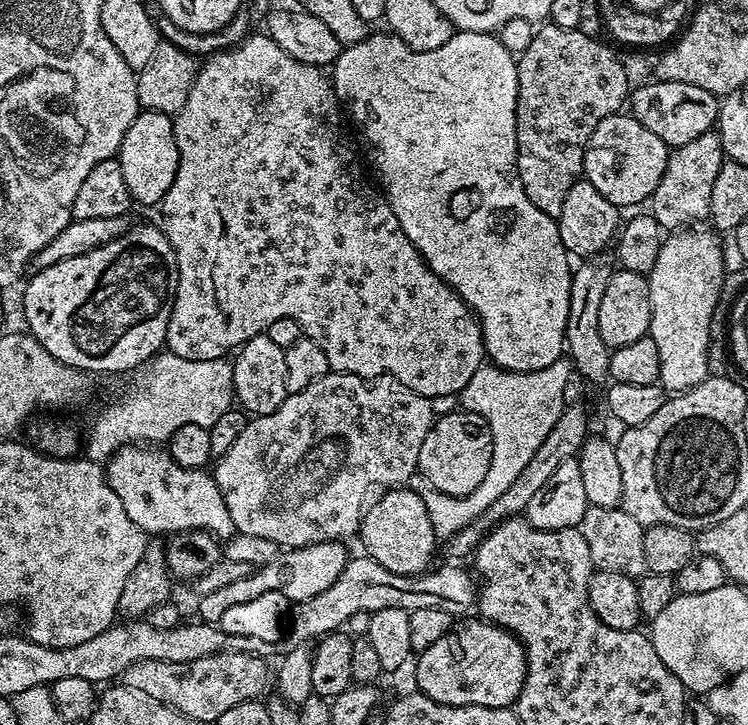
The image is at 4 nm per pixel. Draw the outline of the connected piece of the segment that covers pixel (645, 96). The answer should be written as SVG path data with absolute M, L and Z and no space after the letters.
M653 79L652 84L633 87L630 92L630 112L646 130L658 134L669 149L694 142L702 134L713 131L718 124L718 98L702 86L690 86L690 82L670 82Z

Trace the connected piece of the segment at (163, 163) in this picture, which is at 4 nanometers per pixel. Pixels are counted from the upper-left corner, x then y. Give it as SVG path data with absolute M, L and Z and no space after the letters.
M141 110L134 118L134 122L130 122L126 138L122 138L122 146L118 153L122 178L126 178L126 186L137 205L159 205L166 190L170 190L174 182L174 174L178 174L178 146L174 138L172 121L173 117L161 112Z

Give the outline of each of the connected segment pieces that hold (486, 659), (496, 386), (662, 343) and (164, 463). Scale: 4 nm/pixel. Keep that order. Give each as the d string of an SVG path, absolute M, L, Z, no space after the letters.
M483 618L465 619L465 624L457 623L451 632L440 638L434 646L415 657L415 687L424 695L434 698L434 702L442 702L446 706L486 706L487 708L506 708L515 705L518 694L522 690L522 682L526 678L526 654L520 640L506 628L490 624Z
M566 358L556 360L540 371L530 372L506 372L503 368L482 366L476 371L474 378L470 378L470 382L466 382L464 389L458 393L458 404L463 411L478 414L488 423L488 429L492 431L490 470L486 470L486 478L482 478L482 486L478 486L468 496L459 498L447 496L431 486L425 487L426 490L423 489L420 492L422 502L426 502L426 514L430 514L430 526L434 526L434 534L438 538L453 536L455 532L461 532L466 526L470 526L470 522L474 522L474 518L478 518L487 508L494 506L494 502L502 494L505 494L506 490L509 490L522 470L534 458L534 454L542 446L542 442L545 442L546 436L553 429L555 422L559 420L562 409L565 407L562 390L566 380L572 375L572 371L572 363Z
M688 230L683 234L672 234L672 236L661 243L658 250L658 262L654 262L654 270L649 272L648 285L650 286L650 326L648 327L648 335L651 336L654 346L658 346L658 362L660 363L659 385L668 394L679 394L690 390L694 386L698 386L703 380L707 380L710 373L708 371L708 339L710 338L710 322L714 314L714 306L718 306L718 298L722 294L722 286L724 285L724 277L726 275L726 267L724 268L724 248L720 245L721 237L708 232L692 232L696 230Z
M129 444L119 448L106 464L108 485L118 494L126 514L130 514L130 522L134 522L145 534L154 535L156 538L164 538L169 534L179 534L188 531L206 531L215 534L221 541L227 542L237 535L234 522L230 518L230 510L226 510L226 502L222 502L222 496L216 486L215 475L209 474L203 468L183 468L170 458L167 450L160 446L141 446Z

